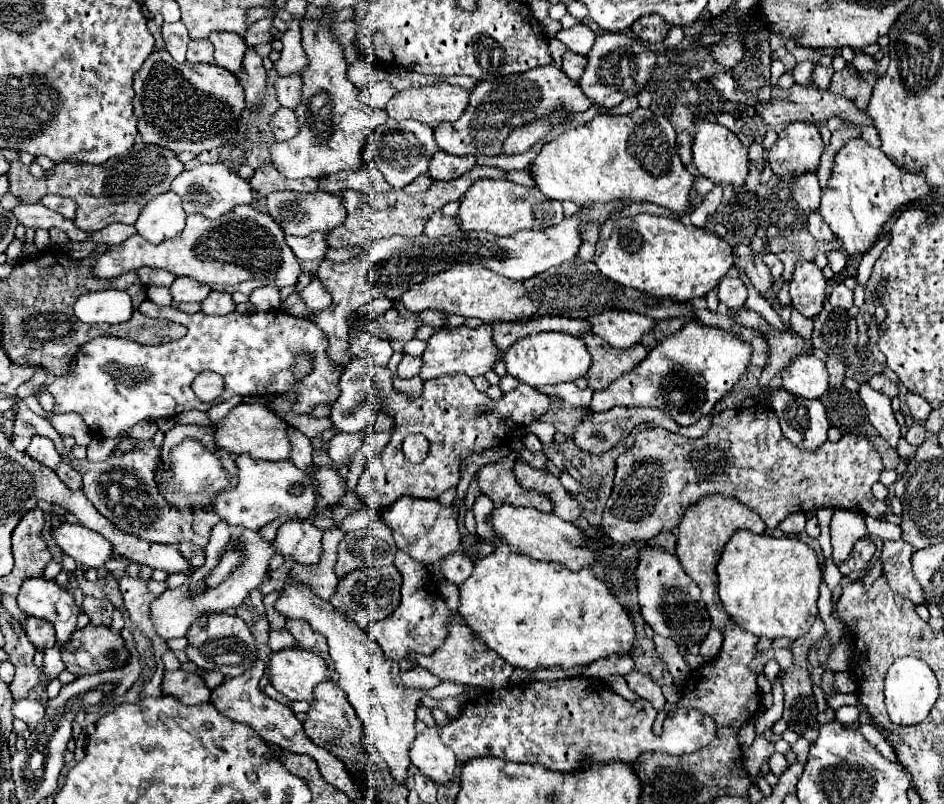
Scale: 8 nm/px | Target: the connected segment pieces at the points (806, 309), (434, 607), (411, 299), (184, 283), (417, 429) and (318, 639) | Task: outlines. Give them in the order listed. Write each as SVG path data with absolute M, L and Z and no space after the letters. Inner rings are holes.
M800 263L794 269L790 283L792 305L804 315L814 317L822 311L822 303L826 297L826 277L814 263Z
M398 551L394 565L402 575L402 601L390 617L370 627L370 635L380 643L384 655L392 661L402 661L412 651L420 655L430 655L444 641L446 623L454 613L446 607L444 599L438 595L422 563L416 563L416 559L404 555L404 551Z
M452 263L446 271L430 275L422 283L414 283L408 291L402 293L400 301L404 301L408 311L440 309L462 317L478 317L484 323L518 321L538 311L538 307L526 297L526 287L520 281L510 281L502 275L496 275L480 263Z
M176 277L176 281L170 285L170 293L174 297L174 301L182 303L182 301L204 301L208 297L212 289L196 279L190 277Z
M442 375L424 381L420 397L408 397L406 393L392 391L384 401L380 413L392 417L392 437L380 455L374 455L358 479L356 491L372 509L390 507L396 499L410 495L422 499L436 499L460 481L460 461L468 455L482 453L484 449L496 449L506 443L510 435L508 423L516 427L528 425L549 409L549 397L524 383L516 389L502 393L500 399L490 399L486 393L478 393L468 375ZM490 409L478 417L478 411ZM410 433L422 433L430 441L430 455L420 463L412 465L402 453L402 439Z
M290 619L290 621L286 621L284 629L292 633L292 637L296 639L296 647L306 649L306 651L316 651L316 653L320 653L320 651L326 653L328 651L328 645L324 643L324 637L316 635L304 621Z

